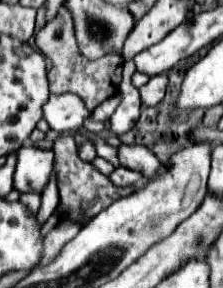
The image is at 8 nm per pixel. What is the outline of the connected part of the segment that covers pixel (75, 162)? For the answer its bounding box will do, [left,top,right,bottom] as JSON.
[53,135,131,225]

